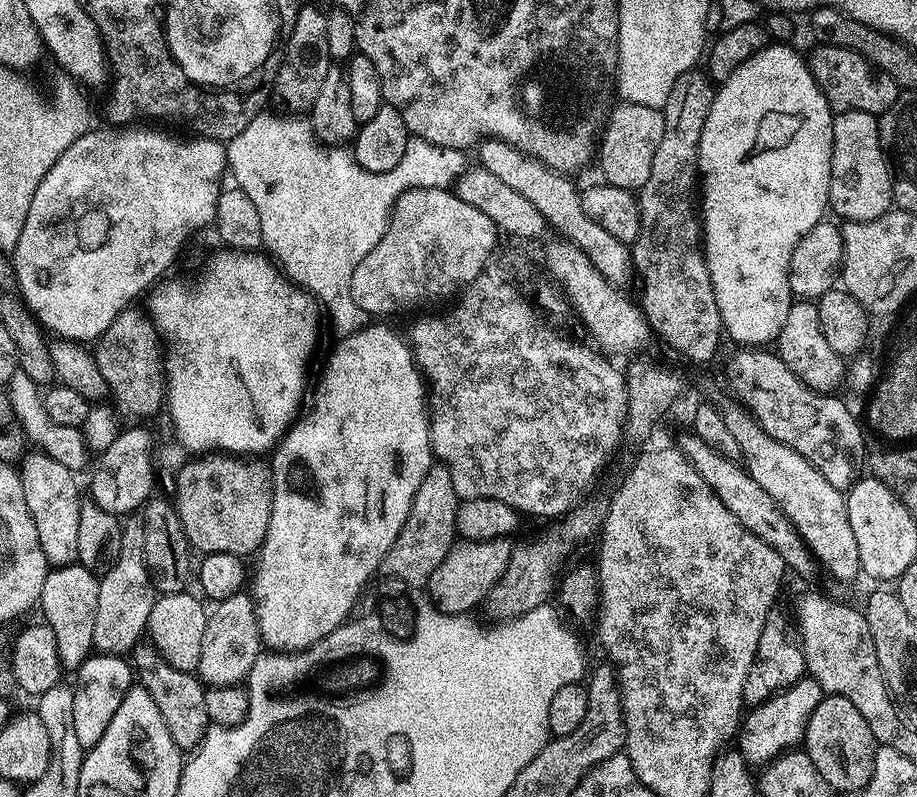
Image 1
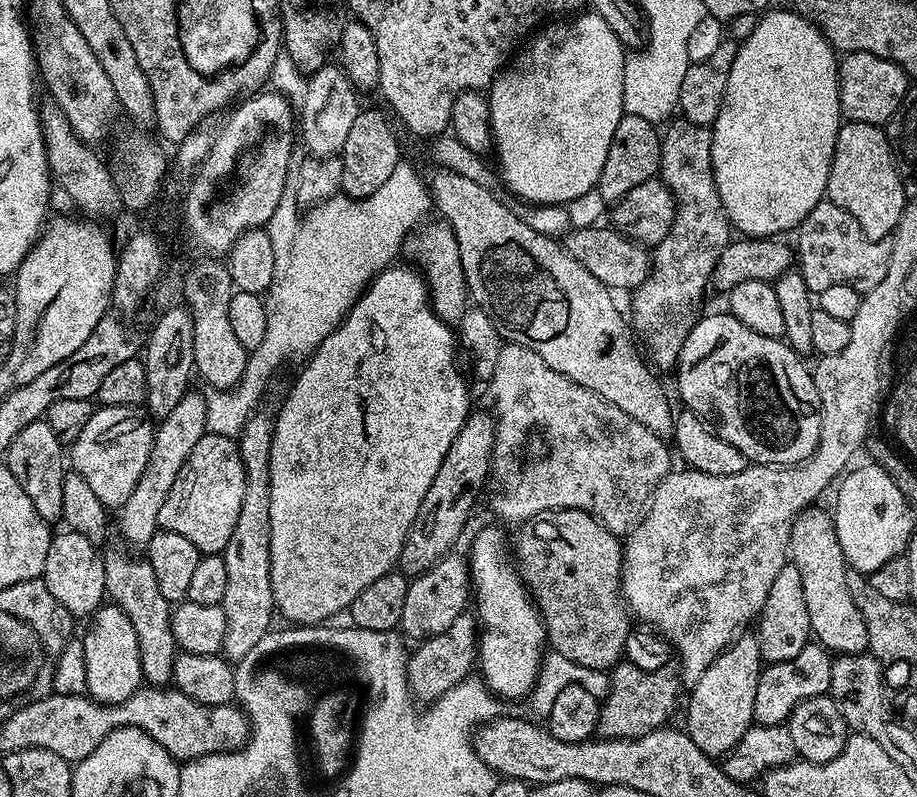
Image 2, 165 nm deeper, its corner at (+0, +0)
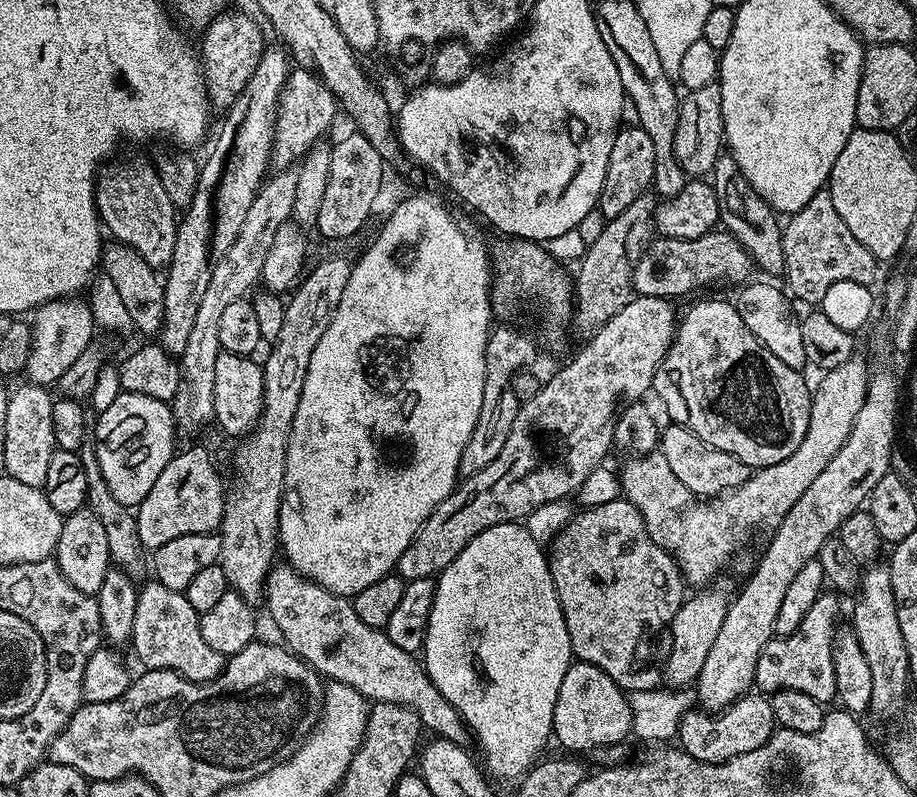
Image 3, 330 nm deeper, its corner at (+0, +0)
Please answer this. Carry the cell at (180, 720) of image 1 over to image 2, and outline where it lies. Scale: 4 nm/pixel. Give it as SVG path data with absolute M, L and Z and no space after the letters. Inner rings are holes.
M105 547L102 552L106 574L104 591L110 597L111 603L117 604L126 614L126 618L130 618L130 624L134 626L144 680L152 686L171 685L174 662L178 655L172 629L173 605L166 598L162 598L162 590L158 590L154 566L150 566L147 558L131 560L130 557L124 556L123 547L107 548Z

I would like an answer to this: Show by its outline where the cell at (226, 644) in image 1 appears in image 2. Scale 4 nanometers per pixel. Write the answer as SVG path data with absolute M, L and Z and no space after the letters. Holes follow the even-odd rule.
M253 414L238 437L240 457L246 470L246 494L242 497L242 514L238 514L238 526L234 526L234 534L230 534L230 542L222 553L226 562L226 594L222 605L226 614L226 638L222 652L232 662L246 658L246 654L250 654L250 650L254 650L257 642L270 631L276 606L270 586L270 446L274 420L271 415L260 415Z

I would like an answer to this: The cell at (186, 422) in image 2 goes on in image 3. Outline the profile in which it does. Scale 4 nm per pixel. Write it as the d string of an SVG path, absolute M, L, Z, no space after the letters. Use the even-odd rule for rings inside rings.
M280 170L275 174L277 176L269 175L265 179L254 202L250 202L250 210L246 210L246 222L242 222L242 230L238 230L234 246L230 246L230 250L218 258L218 266L214 266L214 274L210 274L210 283L202 298L202 306L198 306L198 314L194 317L194 327L186 342L186 350L178 357L180 385L170 407L172 418L181 433L196 432L203 424L213 423L214 365L218 363L222 351L218 342L218 321L230 302L245 299L261 283L262 262L266 262L266 254L270 254L274 234L278 234L278 226L293 219L294 194L298 183L296 172Z

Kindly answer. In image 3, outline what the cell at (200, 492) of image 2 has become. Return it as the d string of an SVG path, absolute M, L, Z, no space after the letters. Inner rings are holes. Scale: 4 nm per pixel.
M188 448L177 451L172 461L158 474L150 494L142 498L135 509L136 529L141 545L155 550L182 534L202 534L216 532L224 520L226 484L220 481L220 472L212 461L212 456L204 448Z

